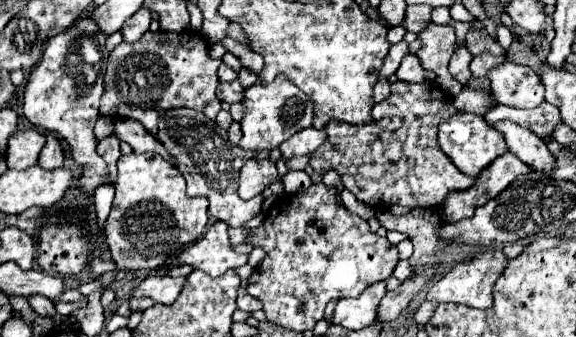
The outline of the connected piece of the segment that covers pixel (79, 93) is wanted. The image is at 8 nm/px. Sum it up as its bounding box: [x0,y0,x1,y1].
[25,16,111,196]

